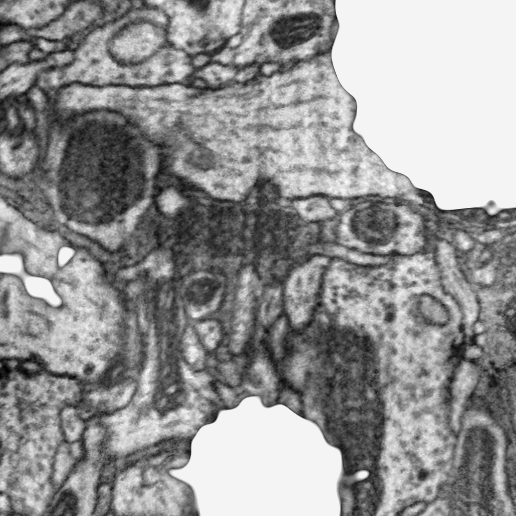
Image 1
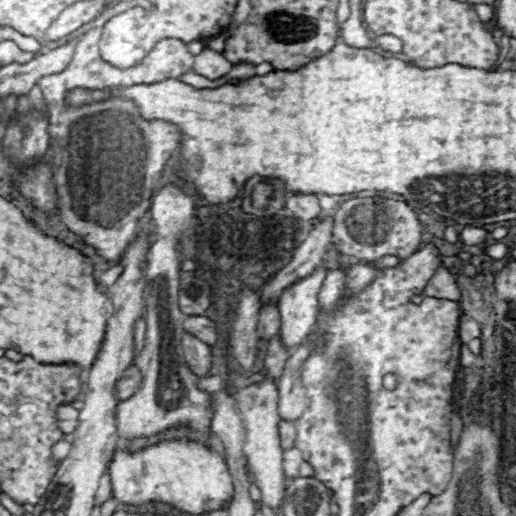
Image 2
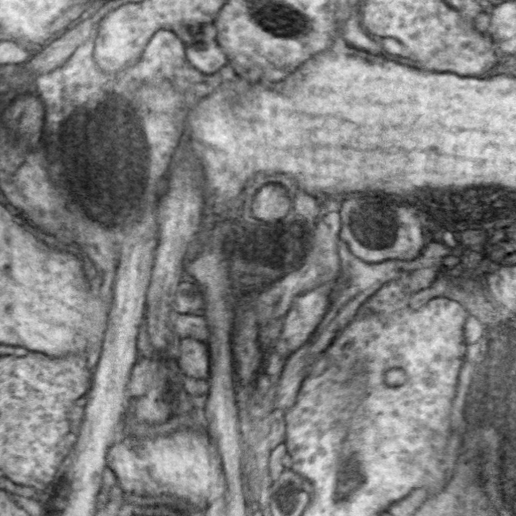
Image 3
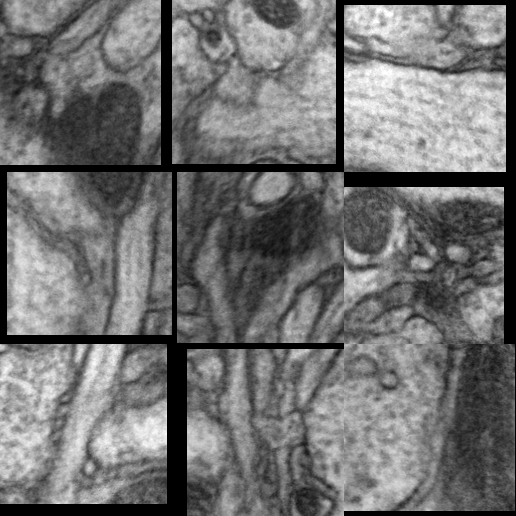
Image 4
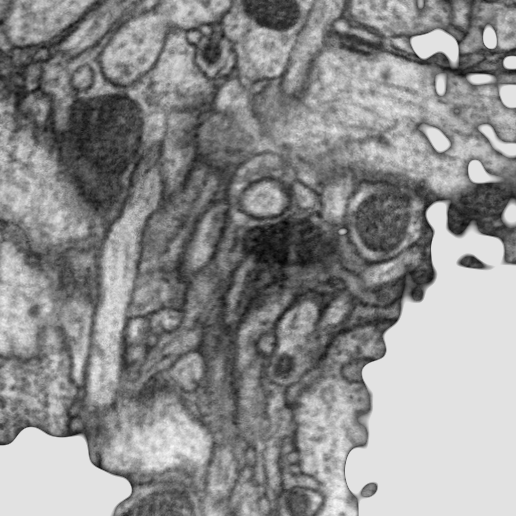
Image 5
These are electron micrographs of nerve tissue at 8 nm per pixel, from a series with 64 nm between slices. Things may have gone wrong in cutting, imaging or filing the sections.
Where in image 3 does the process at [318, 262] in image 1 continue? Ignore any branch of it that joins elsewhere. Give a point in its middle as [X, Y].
[306, 313]

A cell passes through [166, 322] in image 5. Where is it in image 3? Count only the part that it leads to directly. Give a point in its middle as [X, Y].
[190, 326]

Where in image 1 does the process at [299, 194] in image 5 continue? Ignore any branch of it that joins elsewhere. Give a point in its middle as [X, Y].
[316, 210]

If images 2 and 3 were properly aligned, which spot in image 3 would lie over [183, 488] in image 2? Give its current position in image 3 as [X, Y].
[186, 496]

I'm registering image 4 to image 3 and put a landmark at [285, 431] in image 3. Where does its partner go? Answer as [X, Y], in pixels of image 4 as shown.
[305, 434]

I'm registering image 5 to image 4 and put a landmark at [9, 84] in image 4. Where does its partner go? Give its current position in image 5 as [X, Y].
[10, 94]

